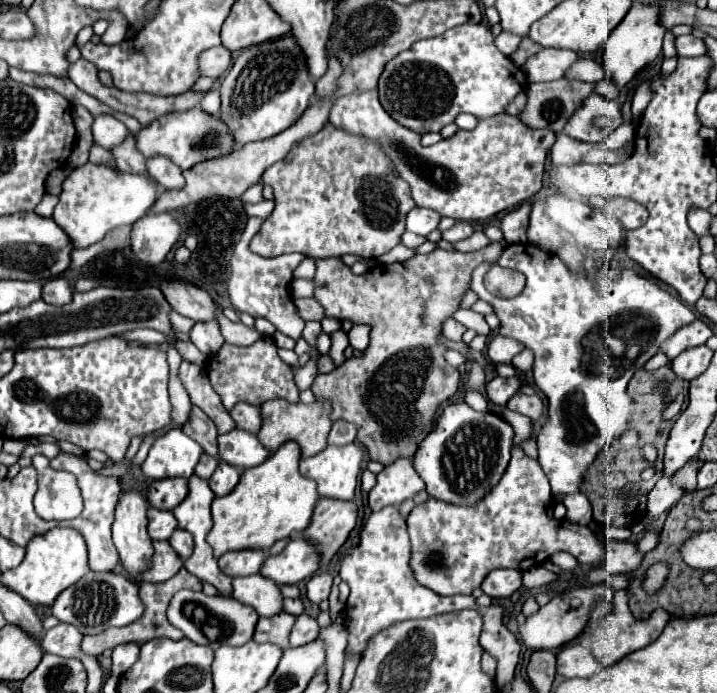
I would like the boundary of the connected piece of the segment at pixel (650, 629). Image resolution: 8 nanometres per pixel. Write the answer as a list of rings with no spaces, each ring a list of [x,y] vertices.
[[[619,589],[615,591],[615,597],[613,597],[613,615],[605,617],[605,621],[599,623],[599,627],[593,631],[593,639],[591,639],[591,651],[593,655],[599,659],[599,663],[603,667],[609,667],[613,663],[617,663],[619,659],[623,659],[625,655],[637,651],[637,649],[643,649],[645,645],[649,645],[661,631],[663,627],[667,625],[671,619],[671,615],[664,609],[662,611],[653,611],[649,619],[645,621],[637,621],[633,615],[631,615],[631,609],[627,605],[627,591],[625,589]]]

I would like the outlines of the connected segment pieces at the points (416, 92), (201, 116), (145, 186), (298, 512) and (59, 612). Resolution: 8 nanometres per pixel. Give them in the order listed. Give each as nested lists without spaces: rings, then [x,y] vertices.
[[[479,23],[479,25],[461,25],[461,27],[453,27],[453,29],[445,31],[445,35],[433,37],[433,39],[417,41],[411,49],[407,49],[407,51],[399,53],[397,57],[393,57],[393,61],[389,61],[389,63],[385,65],[385,73],[383,73],[381,79],[379,79],[379,97],[381,97],[381,105],[385,107],[385,111],[387,111],[397,123],[401,123],[401,125],[405,125],[405,127],[409,127],[409,129],[413,129],[413,131],[417,131],[417,133],[427,133],[427,131],[441,131],[445,125],[453,123],[455,117],[457,117],[459,113],[471,113],[471,115],[475,115],[477,119],[503,113],[503,111],[507,109],[507,105],[519,95],[519,91],[525,91],[525,89],[527,89],[527,85],[529,85],[529,81],[527,81],[527,77],[525,77],[525,71],[519,69],[507,55],[503,55],[503,53],[495,47],[495,37],[493,37],[493,33],[489,31],[487,25]]]
[[[195,105],[195,109],[189,109],[189,111],[173,111],[173,113],[161,115],[149,127],[141,129],[135,135],[135,139],[137,139],[137,149],[145,157],[153,157],[157,153],[167,155],[181,169],[191,169],[193,165],[201,161],[225,157],[235,149],[235,141],[233,141],[233,135],[229,133],[229,125],[221,121],[221,115],[209,115],[207,111],[203,111],[201,105]]]
[[[85,163],[63,181],[53,219],[71,237],[73,247],[89,247],[101,241],[107,231],[141,219],[157,201],[157,193],[159,183],[145,173],[121,173],[109,165]]]
[[[283,443],[275,453],[271,453],[271,457],[265,463],[243,471],[241,481],[237,483],[233,493],[213,499],[213,527],[207,535],[207,543],[213,547],[215,557],[227,551],[247,547],[269,549],[275,541],[305,531],[305,527],[311,521],[311,513],[319,499],[319,493],[315,481],[299,473],[299,459],[299,443]]]
[[[89,571],[75,585],[65,589],[53,603],[53,615],[61,623],[75,625],[83,635],[97,635],[109,627],[125,627],[141,619],[143,601],[139,597],[139,585],[123,573],[95,573]]]

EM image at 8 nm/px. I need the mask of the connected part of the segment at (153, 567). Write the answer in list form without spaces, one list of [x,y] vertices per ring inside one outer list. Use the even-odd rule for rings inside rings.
[[[153,541],[151,565],[141,573],[141,581],[161,583],[173,577],[183,567],[183,561],[175,555],[167,541]]]

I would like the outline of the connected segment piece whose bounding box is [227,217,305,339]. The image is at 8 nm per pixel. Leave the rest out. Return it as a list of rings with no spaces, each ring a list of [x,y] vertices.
[[[251,217],[245,225],[245,231],[241,235],[241,241],[237,243],[233,257],[231,257],[231,277],[227,283],[229,299],[233,307],[241,313],[249,313],[251,317],[263,317],[271,321],[277,331],[281,331],[287,337],[299,339],[303,331],[303,319],[295,313],[295,305],[289,293],[289,283],[291,283],[291,273],[295,271],[300,262],[305,258],[301,253],[289,253],[275,258],[264,258],[255,255],[250,249],[250,243],[253,235],[259,231],[265,219],[261,217]]]

